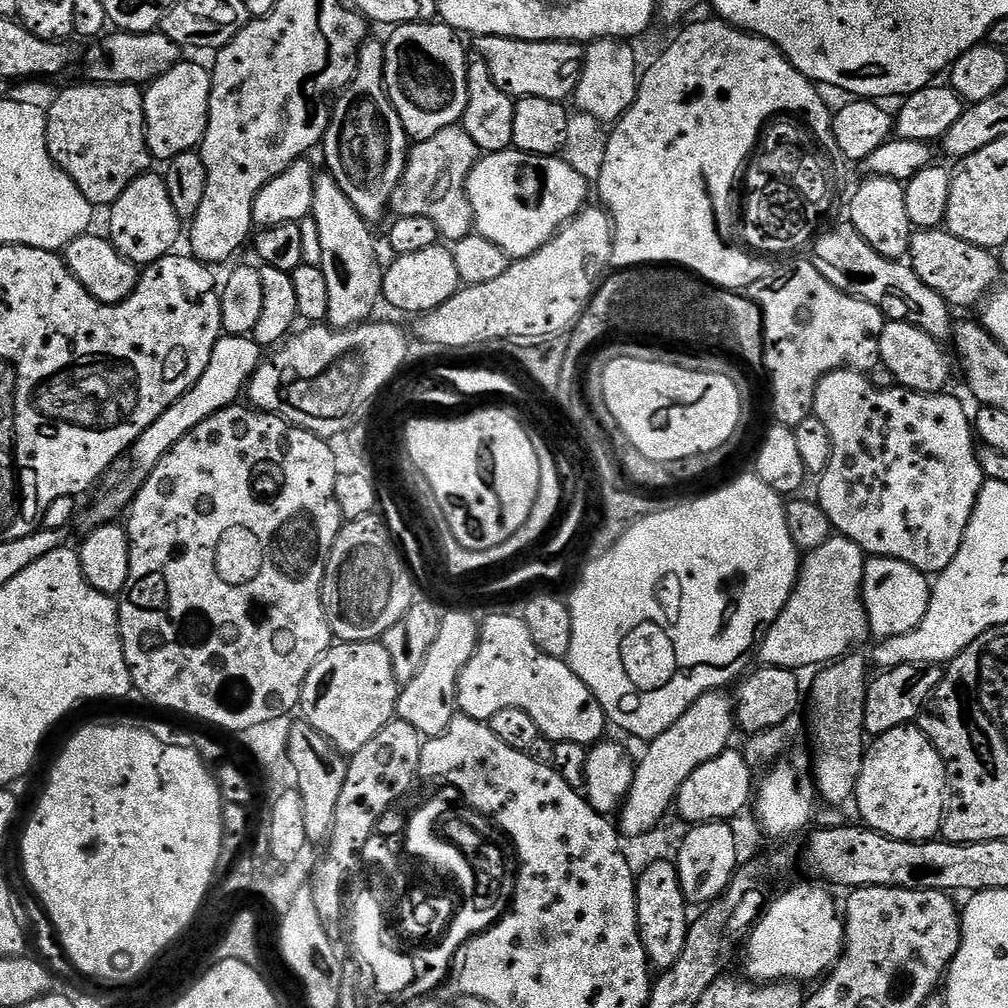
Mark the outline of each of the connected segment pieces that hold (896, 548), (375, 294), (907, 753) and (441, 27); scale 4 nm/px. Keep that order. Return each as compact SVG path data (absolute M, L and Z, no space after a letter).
M842 371L832 372L822 378L822 382L816 388L815 419L820 419L822 427L828 431L832 439L832 457L820 476L820 498L818 505L825 512L831 527L841 536L852 540L869 557L885 556L886 558L900 559L909 563L925 574L939 574L954 562L954 554L958 554L958 546L962 546L962 538L966 526L972 517L972 511L976 508L976 500L984 488L984 471L976 457L978 447L977 437L974 435L974 424L970 419L970 412L964 409L964 404L956 396L949 394L929 394L927 392L909 392L907 388L891 386L892 388L875 388L867 375Z
M327 174L317 175L314 182L314 202L311 223L320 240L319 263L326 274L326 291L330 294L330 310L327 323L333 328L355 328L373 319L376 303L384 295L385 265L380 264L376 253L376 240L372 237L369 221L354 210L350 198L342 194L342 186Z
M919 726L895 728L886 734L875 737L867 745L864 753L864 764L857 779L854 795L854 805L860 811L860 816L867 827L883 836L899 840L934 840L940 836L940 823L944 817L944 763L940 752L926 738Z
M443 22L402 24L393 27L391 32L392 37L387 37L384 46L384 88L405 132L413 141L425 140L438 134L438 130L446 130L451 124L460 124L468 97L469 57L460 45L461 37Z

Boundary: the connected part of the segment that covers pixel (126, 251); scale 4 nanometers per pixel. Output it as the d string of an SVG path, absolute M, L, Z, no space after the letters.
M145 174L139 176L121 196L110 206L106 235L114 247L128 260L138 266L147 266L161 260L173 251L176 239L180 236L182 221L170 202L163 175Z

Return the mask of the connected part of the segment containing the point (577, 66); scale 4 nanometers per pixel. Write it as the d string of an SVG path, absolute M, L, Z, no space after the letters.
M505 36L475 37L475 55L486 62L486 70L490 70L490 78L494 78L494 86L513 98L529 96L530 98L550 98L567 101L575 93L576 84L580 81L580 72L584 68L585 49L571 40L515 40Z

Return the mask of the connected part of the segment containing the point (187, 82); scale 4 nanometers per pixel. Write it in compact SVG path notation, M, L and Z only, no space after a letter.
M179 62L166 74L157 76L143 89L144 129L148 150L157 161L167 162L178 154L199 149L204 141L210 110L212 73L200 64Z

